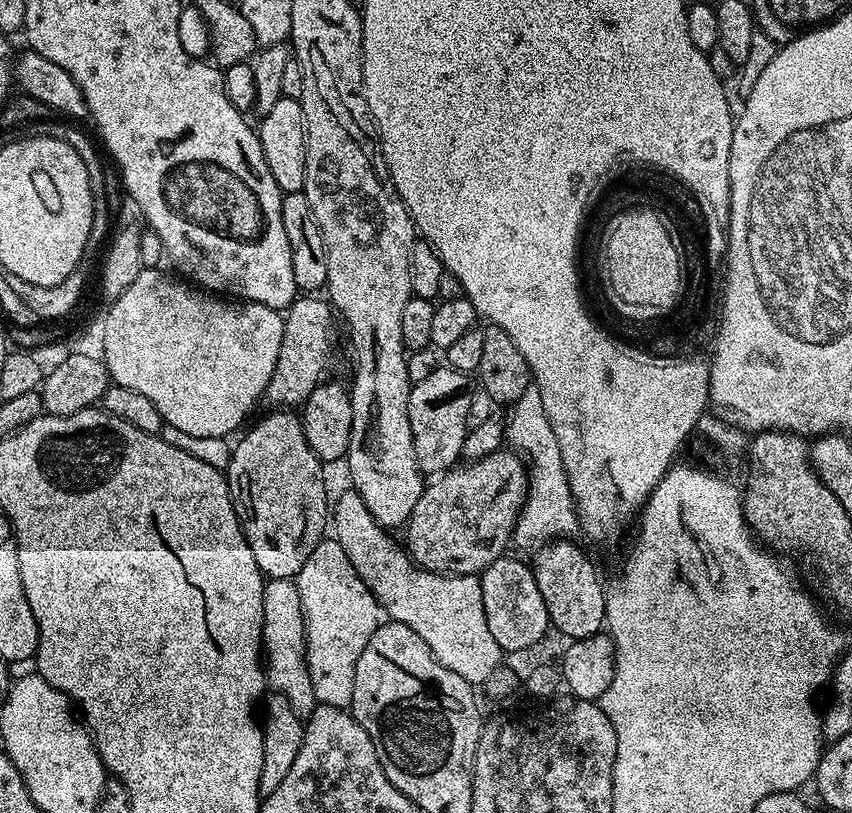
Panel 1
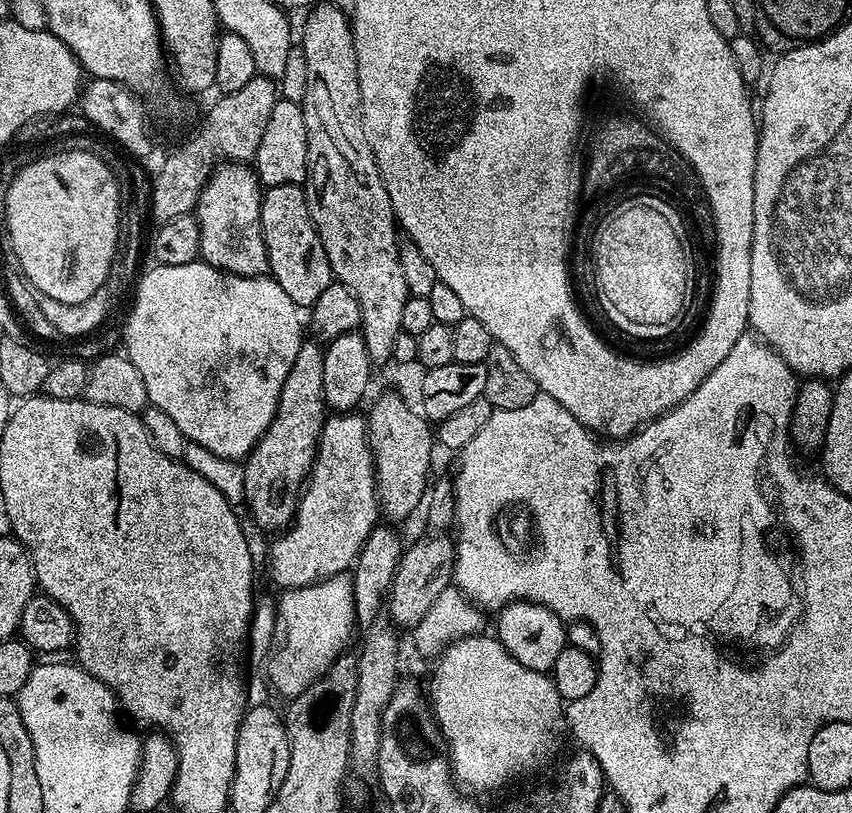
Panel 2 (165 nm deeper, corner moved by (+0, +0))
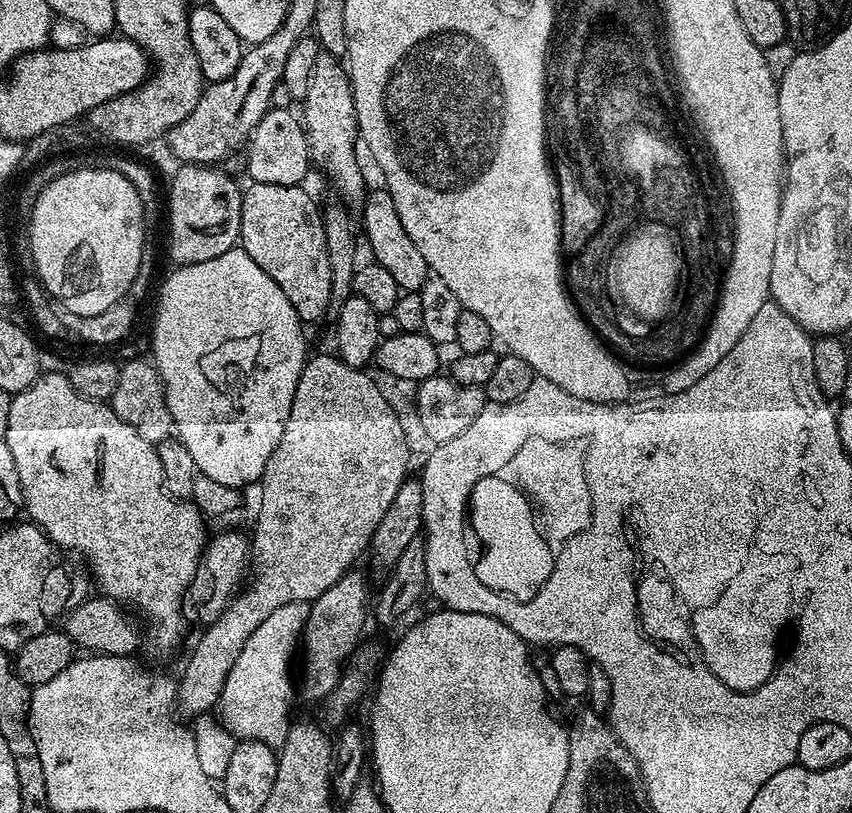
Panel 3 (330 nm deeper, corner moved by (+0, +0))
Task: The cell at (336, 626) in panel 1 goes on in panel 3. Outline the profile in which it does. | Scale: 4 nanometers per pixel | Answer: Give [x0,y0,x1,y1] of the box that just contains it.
[218,602,309,749]

